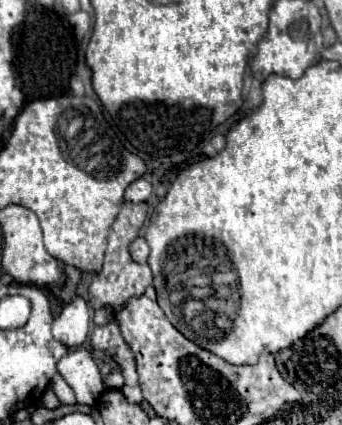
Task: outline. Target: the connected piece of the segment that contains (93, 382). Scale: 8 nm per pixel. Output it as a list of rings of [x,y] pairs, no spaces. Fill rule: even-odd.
[[[85,348],[69,350],[57,362],[57,370],[63,380],[73,388],[79,404],[93,406],[105,390],[99,368]]]

